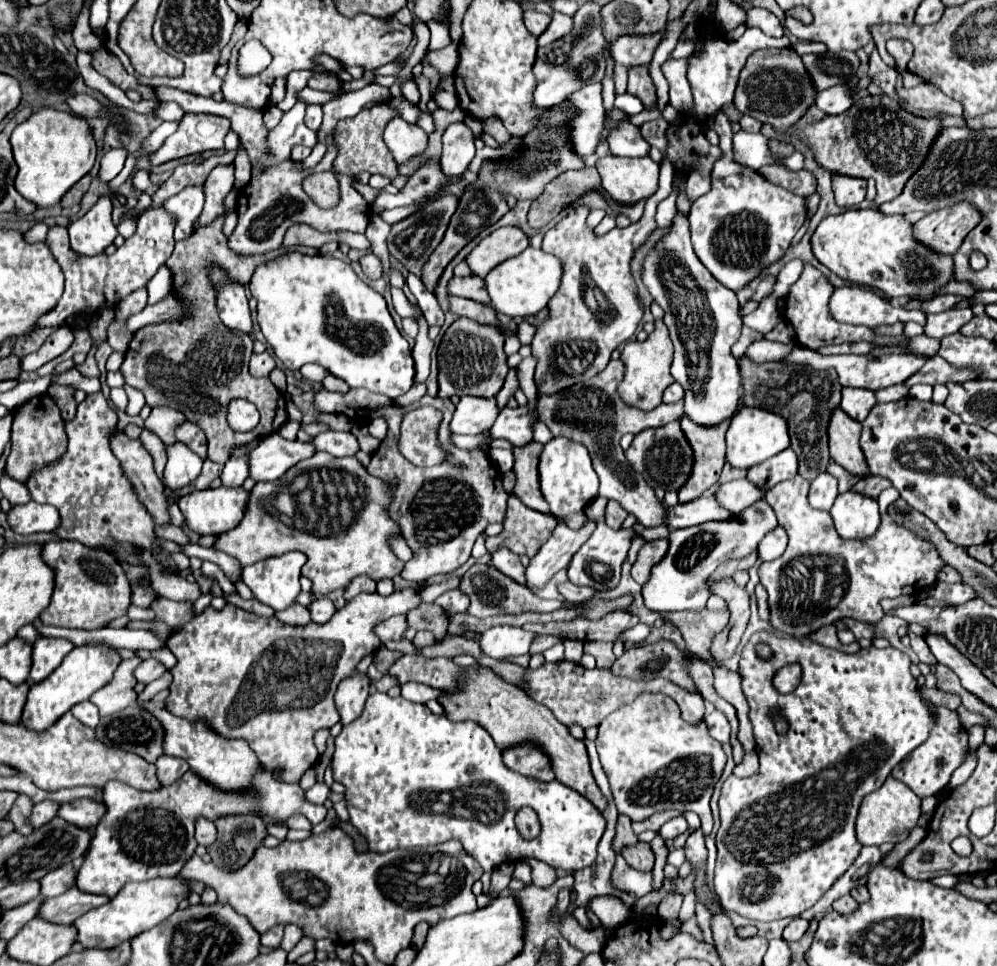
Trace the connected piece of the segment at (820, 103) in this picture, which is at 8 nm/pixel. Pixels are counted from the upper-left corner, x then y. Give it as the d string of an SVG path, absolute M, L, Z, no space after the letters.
M834 86L826 92L816 94L816 106L824 114L842 114L852 106L852 98L848 96L848 86Z

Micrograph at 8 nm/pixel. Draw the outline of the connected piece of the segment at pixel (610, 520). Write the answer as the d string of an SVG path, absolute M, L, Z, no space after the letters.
M614 500L608 502L608 506L606 506L606 524L610 528L622 528L622 522L626 520L626 516L628 516L628 512L618 502L614 502Z

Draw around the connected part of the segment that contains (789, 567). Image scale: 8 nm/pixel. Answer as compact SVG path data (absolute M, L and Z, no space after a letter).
M796 476L792 480L786 480L786 482L774 486L772 492L766 494L768 504L774 508L774 512L778 516L778 524L788 532L788 538L790 538L788 548L780 558L776 558L772 562L762 562L758 568L760 584L768 590L770 624L776 632L782 632L786 636L796 636L796 638L808 638L816 630L820 630L836 620L842 620L842 618L856 618L856 620L874 624L874 622L880 622L880 618L882 618L880 600L902 596L908 590L910 590L910 594L916 594L936 582L936 572L938 572L938 568L944 566L936 548L932 544L926 544L920 538L916 538L910 530L896 526L886 514L888 504L892 504L898 496L898 492L894 488L880 492L880 496L878 496L882 524L880 524L876 536L872 536L870 540L858 540L858 542L842 540L838 536L838 532L834 530L832 516L828 512L814 512L814 508L808 506L808 498L806 498L808 488L810 488L810 484L804 478Z

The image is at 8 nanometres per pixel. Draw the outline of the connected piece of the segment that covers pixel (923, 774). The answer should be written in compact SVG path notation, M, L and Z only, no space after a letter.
M934 706L934 710L938 714L938 726L930 734L930 740L926 740L922 746L918 746L914 752L910 752L910 756L906 756L906 760L902 760L898 774L896 774L896 778L902 780L904 784L908 784L908 788L914 790L918 798L936 796L940 790L944 790L950 782L952 772L964 762L966 752L968 752L968 734L960 724L958 714L954 710L938 708L938 706Z

